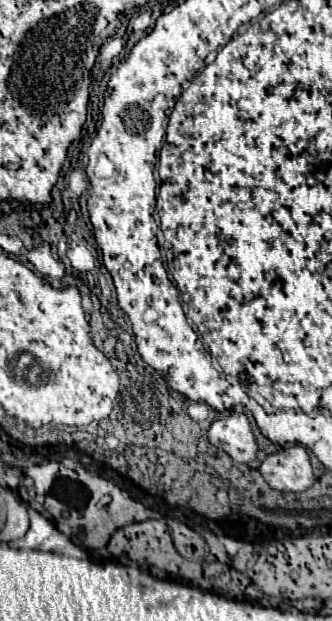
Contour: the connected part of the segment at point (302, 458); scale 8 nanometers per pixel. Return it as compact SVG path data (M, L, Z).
M299 444L267 456L259 472L279 492L303 492L315 482L307 450Z

